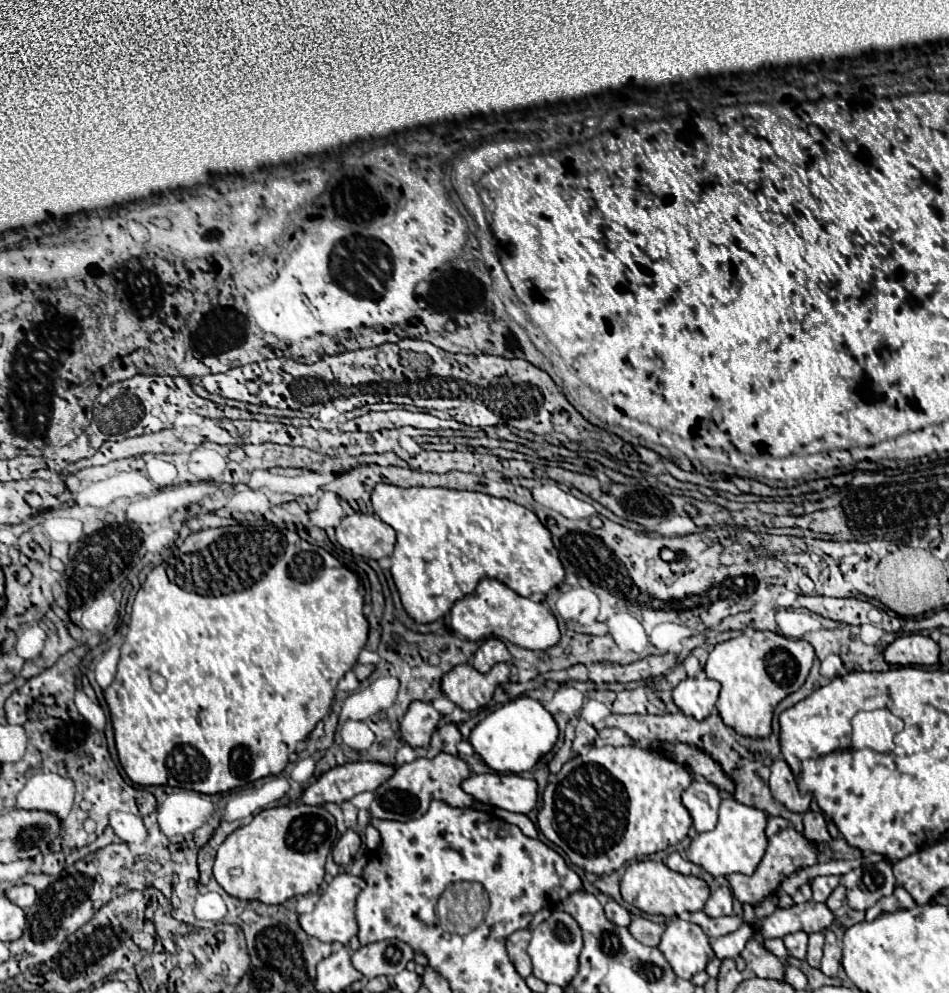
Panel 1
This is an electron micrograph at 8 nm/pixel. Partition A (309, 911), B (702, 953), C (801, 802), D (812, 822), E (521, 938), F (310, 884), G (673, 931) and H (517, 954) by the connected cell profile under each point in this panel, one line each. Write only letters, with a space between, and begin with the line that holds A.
A
B G
C
D
E H
F

